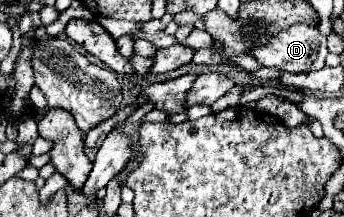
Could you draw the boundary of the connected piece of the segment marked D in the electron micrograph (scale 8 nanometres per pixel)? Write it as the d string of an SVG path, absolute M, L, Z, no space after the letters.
M292 25L270 39L268 45L256 47L252 55L264 65L290 73L308 73L324 67L328 55L326 37L318 27Z

